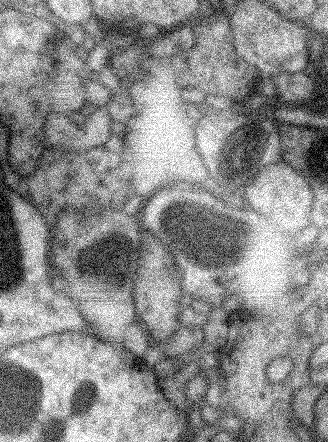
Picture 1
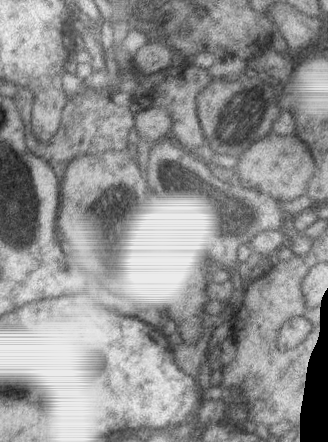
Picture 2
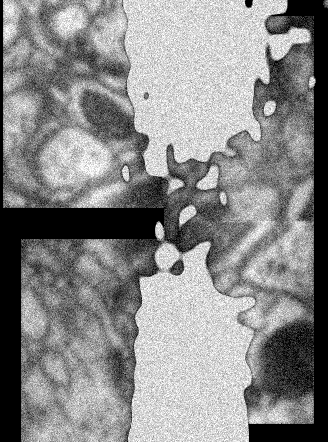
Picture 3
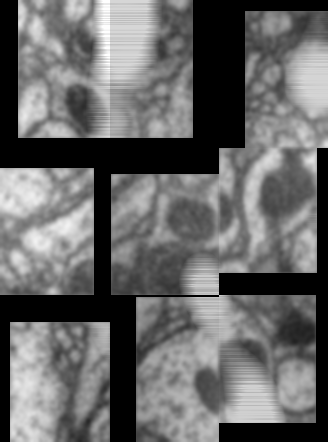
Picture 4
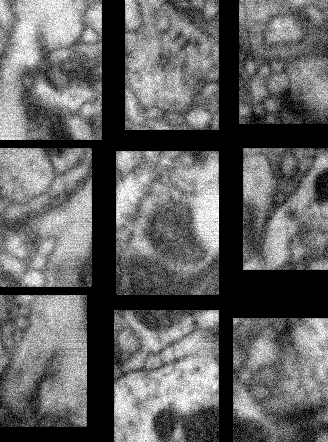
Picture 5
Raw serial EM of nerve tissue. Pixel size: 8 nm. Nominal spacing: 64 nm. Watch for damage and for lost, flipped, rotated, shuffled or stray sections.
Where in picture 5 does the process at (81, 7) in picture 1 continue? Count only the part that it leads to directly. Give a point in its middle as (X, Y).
(282, 29)

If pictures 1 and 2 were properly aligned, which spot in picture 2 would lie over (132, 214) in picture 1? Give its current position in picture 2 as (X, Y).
(132, 167)

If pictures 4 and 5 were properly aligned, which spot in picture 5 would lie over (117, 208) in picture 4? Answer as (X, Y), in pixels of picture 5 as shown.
(84, 196)

